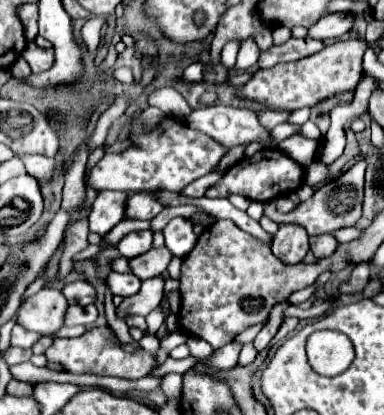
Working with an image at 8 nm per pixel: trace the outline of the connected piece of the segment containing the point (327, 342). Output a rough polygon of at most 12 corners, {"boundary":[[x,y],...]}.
{"boundary":[[332,330],[310,334],[310,366],[336,376],[354,360],[348,336]]}

